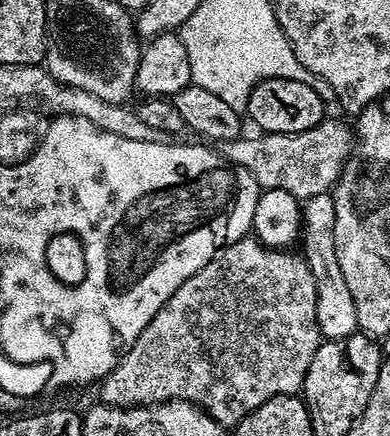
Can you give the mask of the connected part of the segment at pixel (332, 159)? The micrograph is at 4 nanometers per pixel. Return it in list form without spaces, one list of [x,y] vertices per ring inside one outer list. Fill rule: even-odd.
[[[332,116],[325,117],[314,128],[297,134],[255,135],[257,138],[241,136],[229,142],[219,143],[220,155],[227,162],[246,168],[260,186],[261,191],[281,190],[290,192],[297,200],[305,200],[319,194],[329,193],[336,185],[348,157],[354,149],[354,130],[351,125]]]

